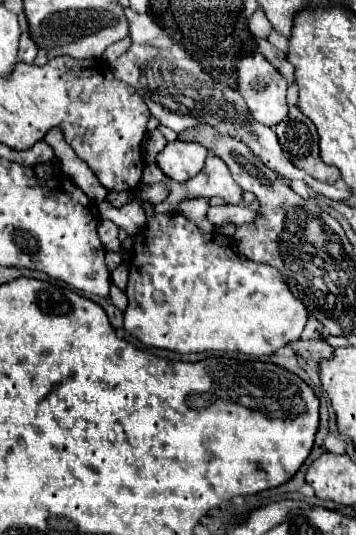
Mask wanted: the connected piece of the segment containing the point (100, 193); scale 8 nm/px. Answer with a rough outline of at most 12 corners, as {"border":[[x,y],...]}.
{"border":[[60,128],[44,138],[62,162],[62,172],[100,204],[108,190],[64,142]]}

